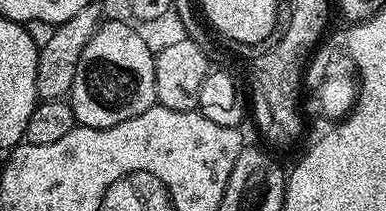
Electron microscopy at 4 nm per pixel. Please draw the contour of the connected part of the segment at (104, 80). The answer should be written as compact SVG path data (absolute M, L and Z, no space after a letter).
M103 21L99 25L98 31L88 40L88 44L84 48L84 52L80 52L80 64L76 64L76 80L72 80L72 88L68 95L68 101L72 112L74 113L75 123L79 126L87 126L88 128L112 128L116 124L120 124L124 120L132 120L132 116L140 116L140 112L148 112L148 108L155 105L156 102L156 72L154 71L155 51L150 50L150 46L129 26L126 22L109 22Z

